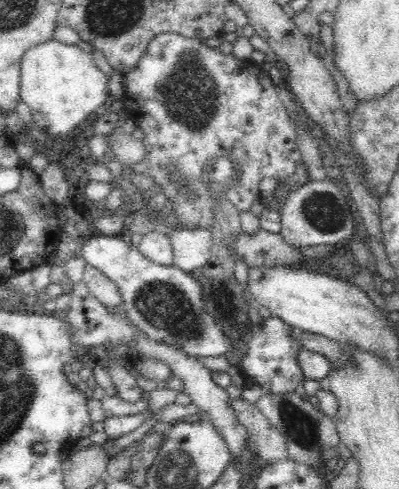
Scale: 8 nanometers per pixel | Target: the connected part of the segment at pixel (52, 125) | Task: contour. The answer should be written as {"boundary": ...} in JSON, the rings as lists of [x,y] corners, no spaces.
{"boundary":[[[55,39],[35,44],[23,52],[19,62],[19,73],[21,76],[19,76],[18,98],[31,110],[36,127],[46,131],[49,136],[63,134],[69,137],[71,130],[80,126],[86,117],[90,118],[95,108],[109,101],[107,78],[95,65],[92,53],[85,52],[77,44],[61,43]]]}

